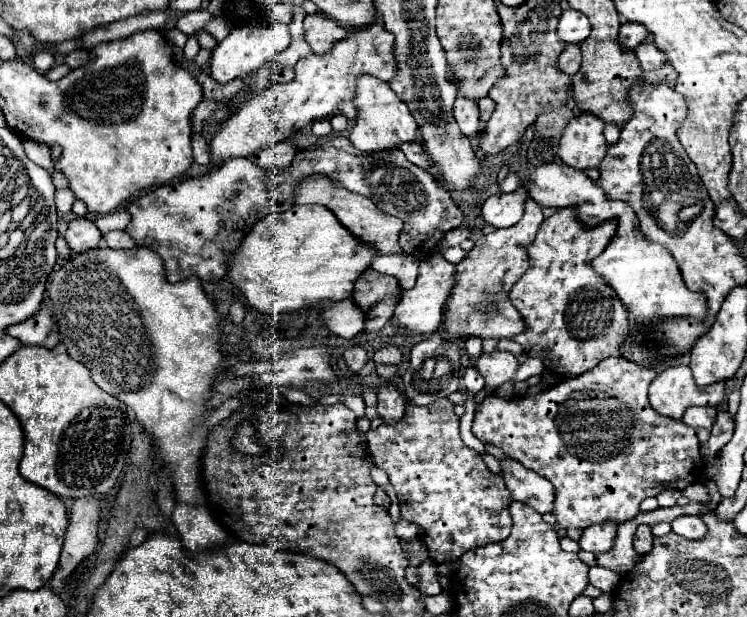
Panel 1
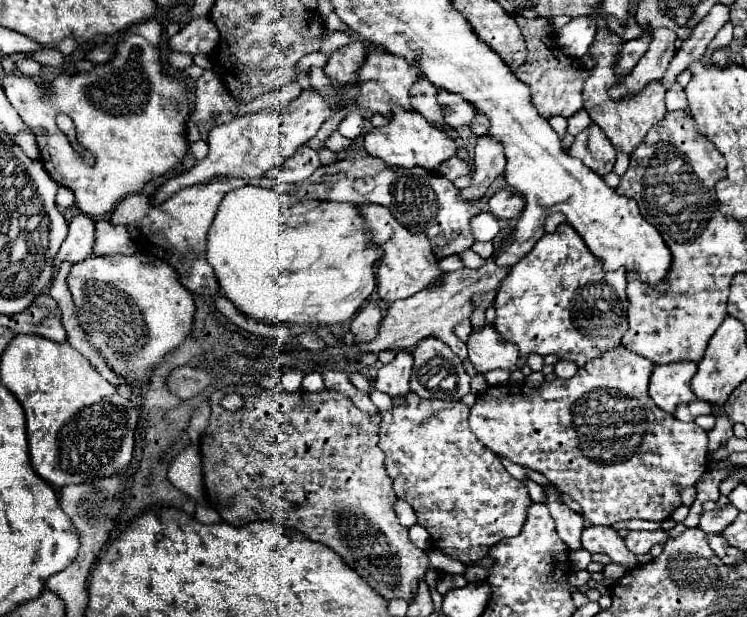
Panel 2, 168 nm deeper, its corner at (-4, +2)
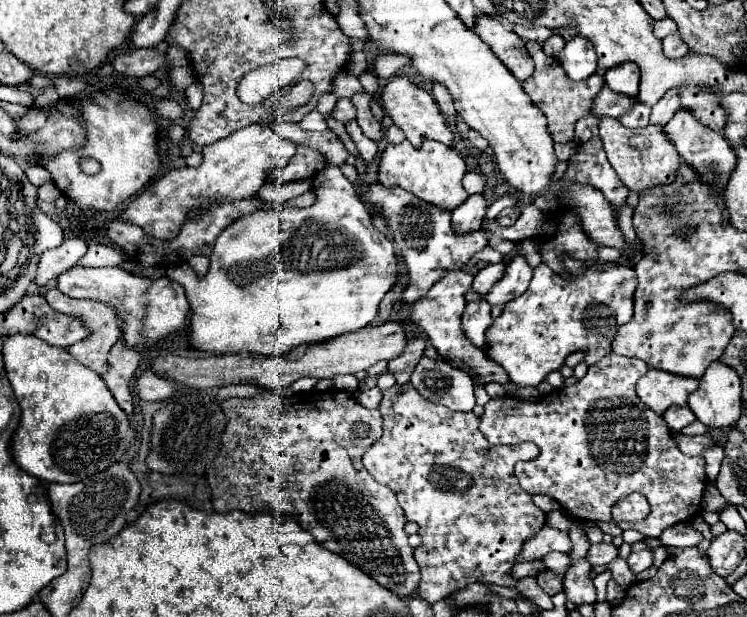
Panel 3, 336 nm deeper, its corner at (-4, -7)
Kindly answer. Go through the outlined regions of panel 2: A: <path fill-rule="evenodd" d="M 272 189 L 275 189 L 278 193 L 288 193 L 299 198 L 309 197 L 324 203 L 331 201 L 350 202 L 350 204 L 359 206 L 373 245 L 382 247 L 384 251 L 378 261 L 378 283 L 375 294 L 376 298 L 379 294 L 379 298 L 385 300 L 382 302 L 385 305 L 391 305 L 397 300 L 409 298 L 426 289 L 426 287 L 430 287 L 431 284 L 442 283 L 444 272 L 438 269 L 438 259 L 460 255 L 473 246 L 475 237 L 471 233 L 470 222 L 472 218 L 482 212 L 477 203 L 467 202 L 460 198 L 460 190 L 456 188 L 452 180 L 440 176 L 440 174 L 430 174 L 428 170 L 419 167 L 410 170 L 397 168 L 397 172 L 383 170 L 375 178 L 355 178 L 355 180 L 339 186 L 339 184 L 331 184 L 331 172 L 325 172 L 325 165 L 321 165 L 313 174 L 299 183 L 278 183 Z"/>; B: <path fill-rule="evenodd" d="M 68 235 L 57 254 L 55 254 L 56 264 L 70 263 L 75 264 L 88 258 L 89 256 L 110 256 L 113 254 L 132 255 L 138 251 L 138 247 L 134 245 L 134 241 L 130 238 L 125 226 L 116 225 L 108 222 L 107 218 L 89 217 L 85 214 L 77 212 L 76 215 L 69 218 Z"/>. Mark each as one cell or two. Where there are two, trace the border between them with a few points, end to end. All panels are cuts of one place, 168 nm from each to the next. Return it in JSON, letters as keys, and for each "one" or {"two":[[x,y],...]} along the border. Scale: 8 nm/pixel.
{"A":{"two":[[359,206],[367,203],[384,205],[402,225],[412,231],[423,232],[438,258]]},"B":{"two":[[96,220],[94,223],[92,254]]}}

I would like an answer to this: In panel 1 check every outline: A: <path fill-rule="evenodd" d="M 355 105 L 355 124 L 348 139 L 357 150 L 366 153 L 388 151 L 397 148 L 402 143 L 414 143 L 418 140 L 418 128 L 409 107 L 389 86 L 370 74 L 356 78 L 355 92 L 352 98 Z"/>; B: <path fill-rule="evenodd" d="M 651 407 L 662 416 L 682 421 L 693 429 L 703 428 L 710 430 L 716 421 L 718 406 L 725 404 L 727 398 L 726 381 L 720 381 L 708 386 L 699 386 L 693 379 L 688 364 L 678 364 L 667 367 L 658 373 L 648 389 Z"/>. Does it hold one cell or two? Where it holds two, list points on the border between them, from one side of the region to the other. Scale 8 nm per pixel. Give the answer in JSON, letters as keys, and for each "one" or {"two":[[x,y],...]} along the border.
{"A":"one","B":{"two":[[716,409],[709,405],[692,406],[682,415],[682,420]]}}

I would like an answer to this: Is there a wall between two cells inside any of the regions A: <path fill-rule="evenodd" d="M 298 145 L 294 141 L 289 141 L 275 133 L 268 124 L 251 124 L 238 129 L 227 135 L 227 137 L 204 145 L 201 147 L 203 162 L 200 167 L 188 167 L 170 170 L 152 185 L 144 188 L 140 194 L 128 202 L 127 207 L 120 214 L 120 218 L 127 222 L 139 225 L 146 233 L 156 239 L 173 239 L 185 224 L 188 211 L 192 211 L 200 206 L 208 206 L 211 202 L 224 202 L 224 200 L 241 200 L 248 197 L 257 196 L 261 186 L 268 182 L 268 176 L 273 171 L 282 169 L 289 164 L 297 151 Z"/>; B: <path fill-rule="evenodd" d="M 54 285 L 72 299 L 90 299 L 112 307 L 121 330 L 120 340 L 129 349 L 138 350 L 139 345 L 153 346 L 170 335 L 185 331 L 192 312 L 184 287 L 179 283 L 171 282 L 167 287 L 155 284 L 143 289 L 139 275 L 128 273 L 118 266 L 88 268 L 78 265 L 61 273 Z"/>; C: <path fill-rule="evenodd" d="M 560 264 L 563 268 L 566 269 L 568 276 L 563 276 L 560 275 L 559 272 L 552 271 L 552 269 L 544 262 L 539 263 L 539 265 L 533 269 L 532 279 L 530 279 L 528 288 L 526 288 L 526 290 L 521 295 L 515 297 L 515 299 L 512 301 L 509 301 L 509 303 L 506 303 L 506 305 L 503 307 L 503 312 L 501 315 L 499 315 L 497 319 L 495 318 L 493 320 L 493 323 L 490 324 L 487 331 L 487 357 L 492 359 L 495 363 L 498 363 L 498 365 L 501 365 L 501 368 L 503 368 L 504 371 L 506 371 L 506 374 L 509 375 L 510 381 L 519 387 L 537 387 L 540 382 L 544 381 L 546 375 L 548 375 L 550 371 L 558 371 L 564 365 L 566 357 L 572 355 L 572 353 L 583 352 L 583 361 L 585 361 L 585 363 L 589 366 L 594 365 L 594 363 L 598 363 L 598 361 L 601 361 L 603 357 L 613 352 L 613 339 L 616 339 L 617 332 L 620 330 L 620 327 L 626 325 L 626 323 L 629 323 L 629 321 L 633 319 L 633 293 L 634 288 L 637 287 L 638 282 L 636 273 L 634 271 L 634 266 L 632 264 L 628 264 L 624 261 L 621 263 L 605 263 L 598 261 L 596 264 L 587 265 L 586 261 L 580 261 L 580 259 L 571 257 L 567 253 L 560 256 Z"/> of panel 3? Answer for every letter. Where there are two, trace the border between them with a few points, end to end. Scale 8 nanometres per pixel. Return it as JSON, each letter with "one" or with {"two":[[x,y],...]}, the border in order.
{"A":"one","B":"one","C":"one"}

